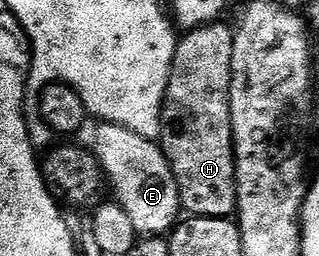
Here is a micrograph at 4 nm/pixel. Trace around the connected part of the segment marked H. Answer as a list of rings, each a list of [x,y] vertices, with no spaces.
[[[224,20],[189,30],[177,41],[158,145],[174,172],[181,207],[192,216],[231,219],[236,212],[236,145],[230,112],[233,64],[234,30]]]

